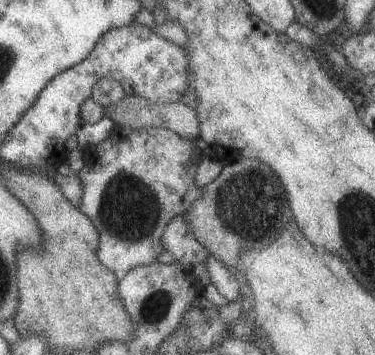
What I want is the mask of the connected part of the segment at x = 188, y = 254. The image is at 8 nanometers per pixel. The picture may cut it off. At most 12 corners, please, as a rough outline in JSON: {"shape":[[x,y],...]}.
{"shape":[[183,214],[168,221],[164,250],[185,268],[208,249],[194,239]]}

